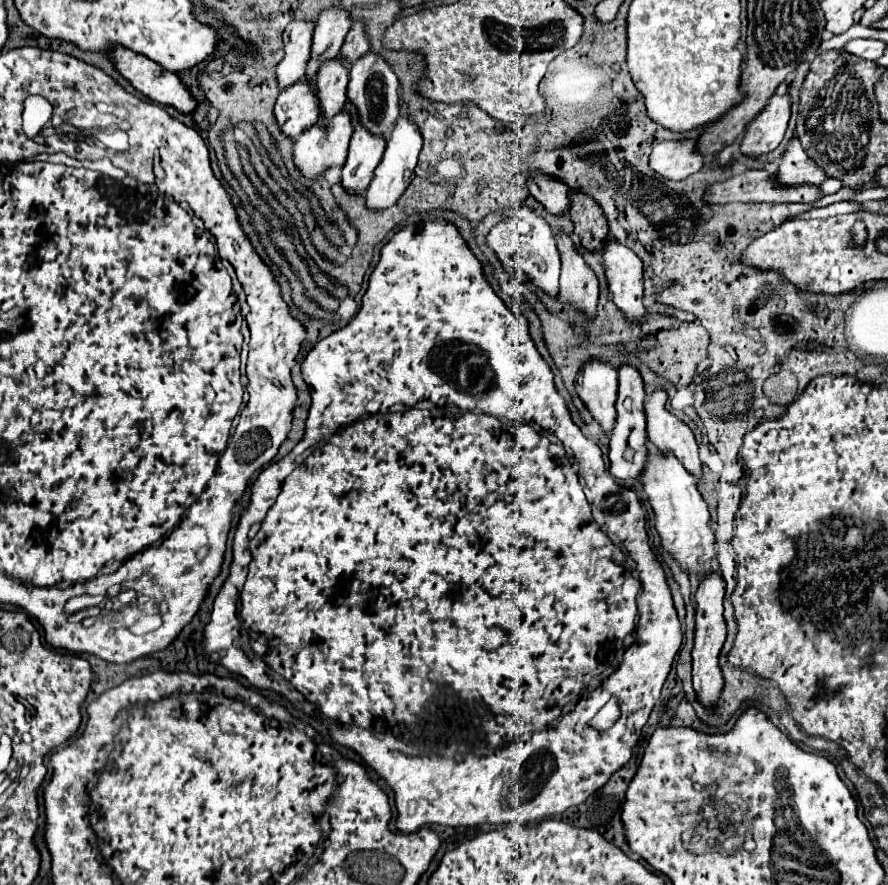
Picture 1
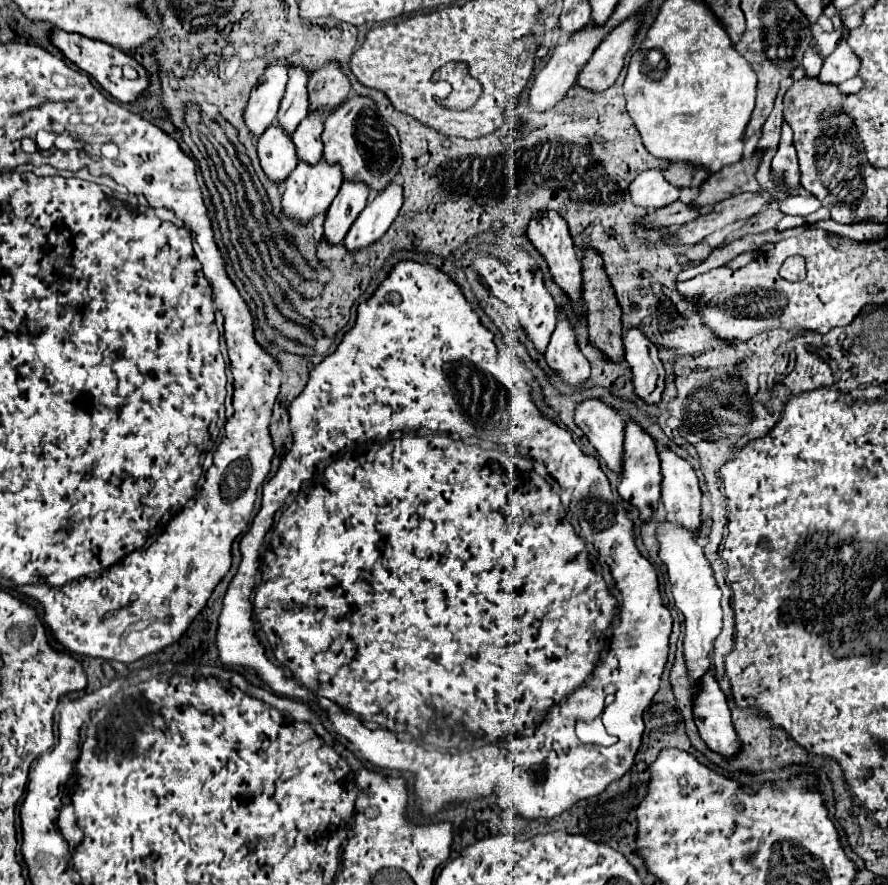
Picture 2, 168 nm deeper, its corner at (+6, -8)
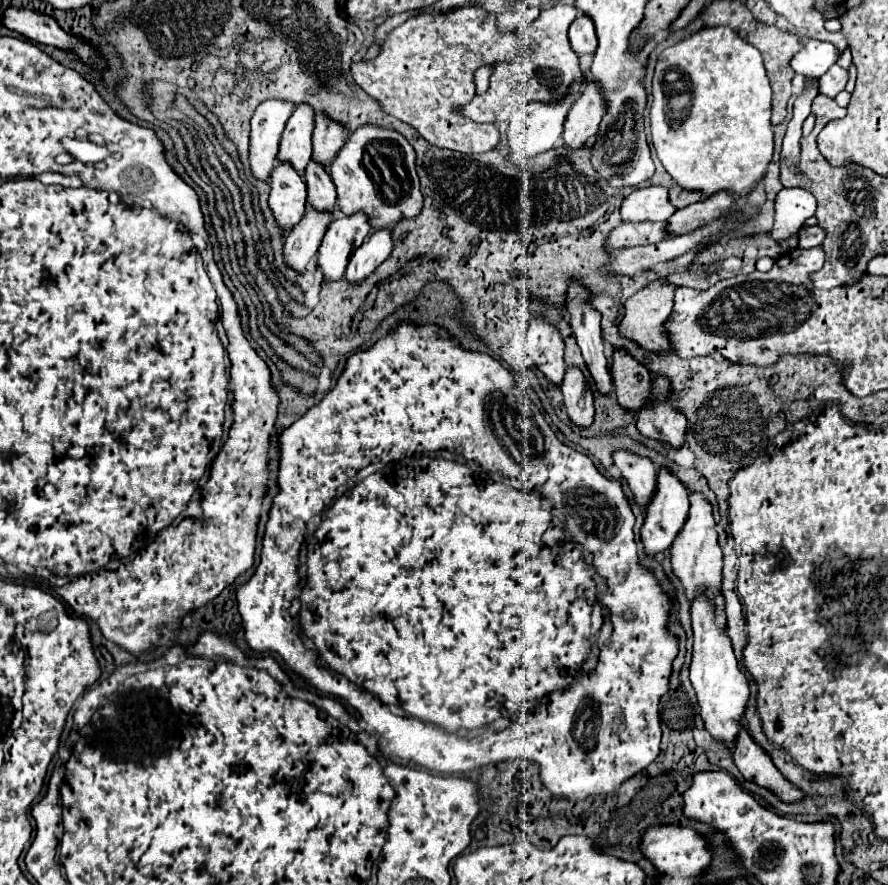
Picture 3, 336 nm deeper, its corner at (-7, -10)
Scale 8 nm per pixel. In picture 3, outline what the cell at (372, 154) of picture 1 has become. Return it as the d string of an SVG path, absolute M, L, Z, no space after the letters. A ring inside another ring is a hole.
M362 212L354 216L342 216L328 226L324 240L316 254L316 266L324 274L324 282L342 280L352 252L364 242L370 232L368 216Z

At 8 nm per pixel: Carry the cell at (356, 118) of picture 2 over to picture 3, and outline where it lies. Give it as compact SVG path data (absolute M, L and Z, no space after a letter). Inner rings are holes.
M370 124L360 126L354 134L350 134L348 142L342 146L334 164L330 166L330 176L338 192L340 212L346 216L364 212L372 230L394 228L394 224L402 218L418 216L424 196L420 192L414 162L414 148L404 136L400 136L400 132Z

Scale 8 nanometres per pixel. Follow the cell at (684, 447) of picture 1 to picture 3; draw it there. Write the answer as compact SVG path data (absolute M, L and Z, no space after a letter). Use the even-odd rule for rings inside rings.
M690 492L690 516L670 550L672 570L682 582L688 602L704 594L714 604L714 598L722 590L722 550L718 546L718 534L714 526L716 522L712 518L712 506L704 500L702 494Z

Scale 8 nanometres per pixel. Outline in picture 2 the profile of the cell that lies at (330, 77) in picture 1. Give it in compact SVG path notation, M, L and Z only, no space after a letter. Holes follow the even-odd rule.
M313 110L307 114L307 118L303 118L299 128L295 130L293 142L299 160L317 164L323 158L323 142L321 142L323 122L325 122L325 112Z

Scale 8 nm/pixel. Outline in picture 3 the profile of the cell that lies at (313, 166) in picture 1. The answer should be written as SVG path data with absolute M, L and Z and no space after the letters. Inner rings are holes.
M306 208L306 214L300 220L300 224L296 224L284 240L282 254L286 266L296 272L304 272L306 264L316 256L316 250L320 246L320 240L324 238L328 224L336 218L338 214L316 212L312 208Z

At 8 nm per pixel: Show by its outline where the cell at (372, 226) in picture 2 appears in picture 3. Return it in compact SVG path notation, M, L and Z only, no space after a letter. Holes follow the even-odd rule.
M390 230L372 232L364 240L364 244L352 254L350 264L346 268L346 280L350 284L358 284L366 280L390 256L390 252L392 252Z

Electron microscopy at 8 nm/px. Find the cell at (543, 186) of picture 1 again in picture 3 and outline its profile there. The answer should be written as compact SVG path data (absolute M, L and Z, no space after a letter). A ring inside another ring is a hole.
M570 284L566 306L572 316L570 318L572 334L582 350L590 376L594 378L594 386L600 394L608 396L612 392L612 376L608 370L604 344L600 338L600 314L592 310L590 294L586 292L586 288L578 284Z

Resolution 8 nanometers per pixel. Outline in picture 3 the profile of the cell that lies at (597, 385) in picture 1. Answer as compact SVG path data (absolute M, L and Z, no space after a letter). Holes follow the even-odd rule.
M616 452L614 464L620 470L622 478L628 482L634 502L642 508L652 500L652 492L656 490L656 468L648 458L640 458L630 452Z

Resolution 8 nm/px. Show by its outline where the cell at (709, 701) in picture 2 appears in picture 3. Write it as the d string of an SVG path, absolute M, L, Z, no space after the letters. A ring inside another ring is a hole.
M746 730L740 732L732 758L746 780L768 788L782 802L796 804L804 800L804 792L800 792L792 782L782 776L782 772L772 764L770 756L752 740Z

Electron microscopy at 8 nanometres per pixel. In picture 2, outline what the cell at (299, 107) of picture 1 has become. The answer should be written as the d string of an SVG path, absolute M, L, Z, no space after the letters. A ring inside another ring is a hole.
M279 124L269 126L259 136L257 150L261 158L261 168L273 182L283 182L287 174L297 166L295 144Z

